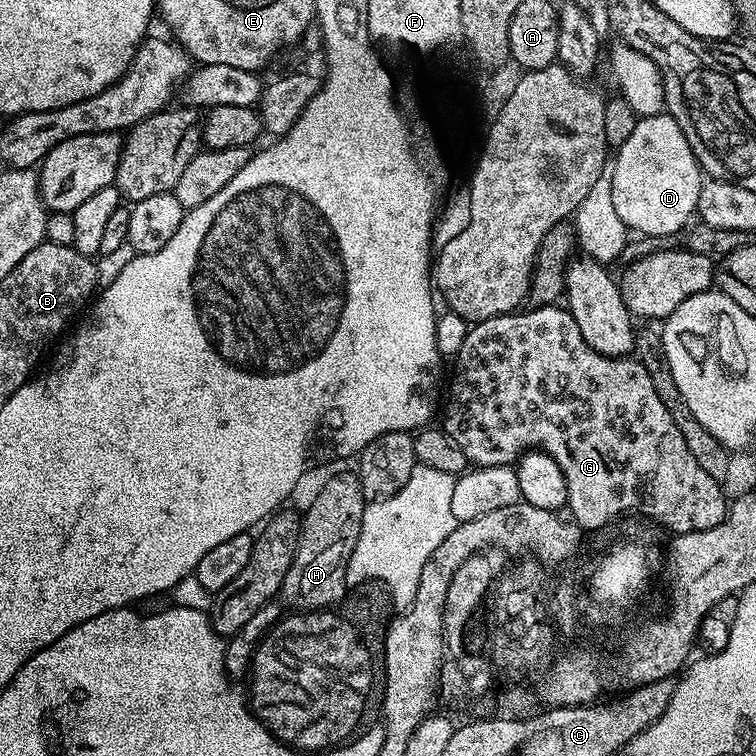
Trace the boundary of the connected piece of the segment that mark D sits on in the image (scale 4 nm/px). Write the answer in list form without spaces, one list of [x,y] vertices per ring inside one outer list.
[[[661,112],[639,117],[633,133],[615,151],[613,162],[609,180],[614,210],[629,231],[665,239],[685,229],[690,216],[695,215],[704,174],[682,128],[671,115]]]

